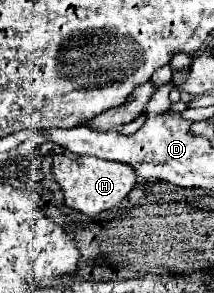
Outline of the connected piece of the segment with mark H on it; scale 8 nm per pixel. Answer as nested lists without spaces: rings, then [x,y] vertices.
[[[53,154],[53,176],[59,188],[63,190],[63,204],[77,212],[83,212],[89,218],[115,208],[135,186],[135,170],[121,162],[107,162],[95,156],[75,156]]]

